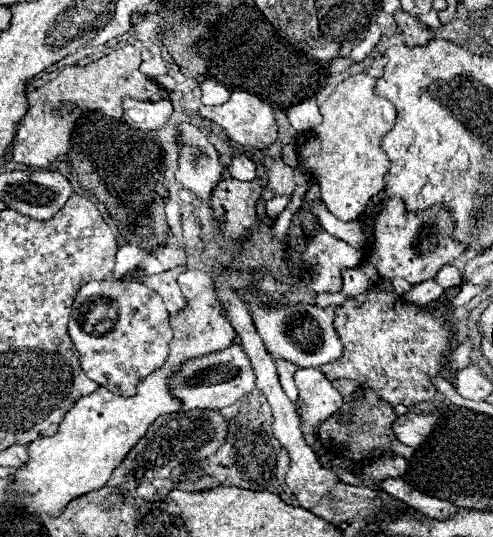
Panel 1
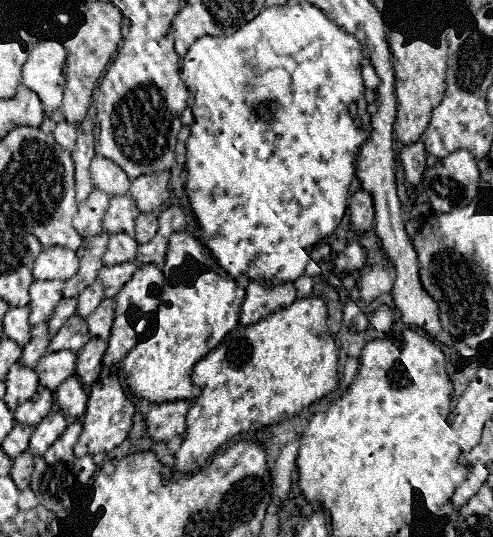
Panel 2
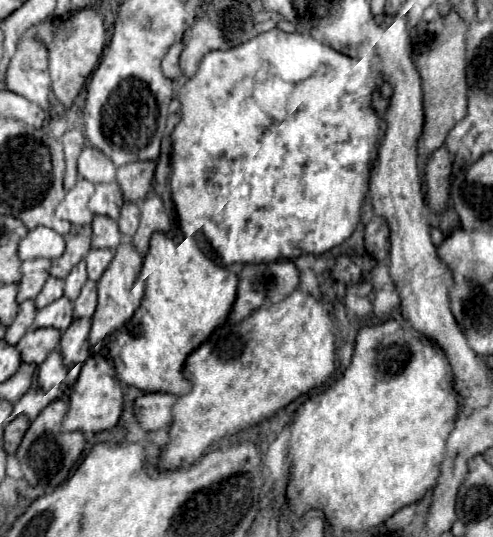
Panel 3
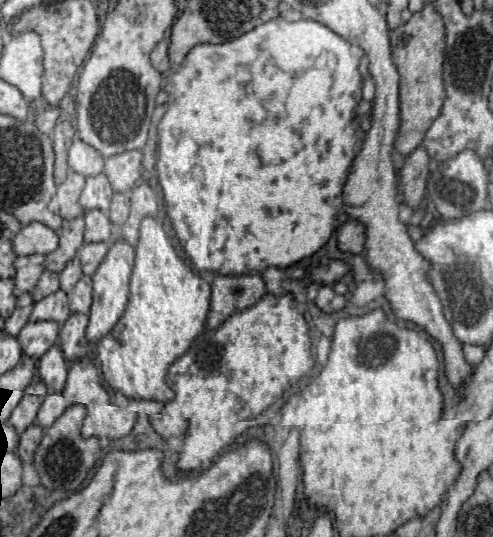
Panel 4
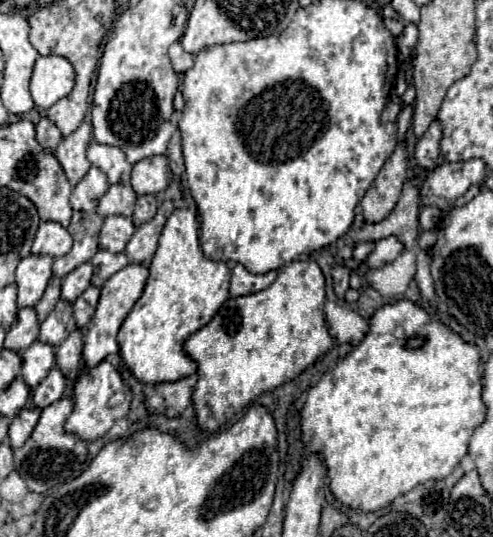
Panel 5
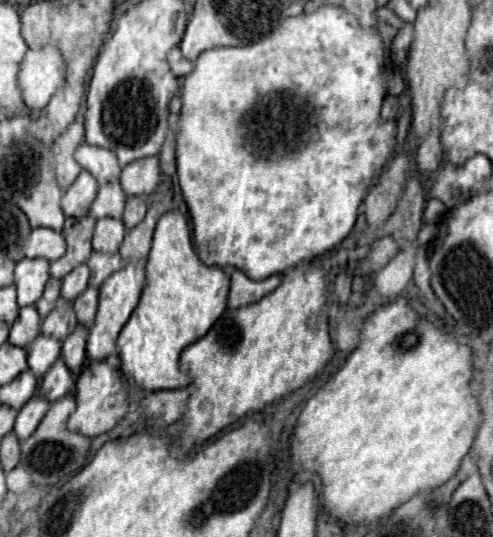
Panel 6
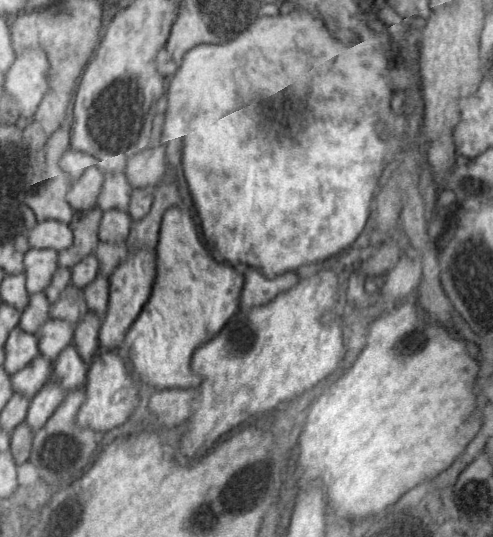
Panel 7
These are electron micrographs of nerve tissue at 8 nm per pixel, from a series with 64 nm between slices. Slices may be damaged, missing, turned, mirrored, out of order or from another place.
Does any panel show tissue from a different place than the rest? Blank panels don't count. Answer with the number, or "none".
1

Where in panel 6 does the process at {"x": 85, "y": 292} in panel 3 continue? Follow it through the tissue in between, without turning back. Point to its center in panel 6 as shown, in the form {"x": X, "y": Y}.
{"x": 86, "y": 305}

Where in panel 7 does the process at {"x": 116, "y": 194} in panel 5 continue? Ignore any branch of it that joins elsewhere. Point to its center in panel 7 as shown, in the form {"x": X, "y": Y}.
{"x": 117, "y": 191}

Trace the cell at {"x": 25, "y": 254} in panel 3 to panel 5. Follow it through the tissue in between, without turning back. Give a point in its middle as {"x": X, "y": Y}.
{"x": 52, "y": 240}

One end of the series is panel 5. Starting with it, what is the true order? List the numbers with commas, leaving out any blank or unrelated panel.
5, 6, 7, 2, 4, 3

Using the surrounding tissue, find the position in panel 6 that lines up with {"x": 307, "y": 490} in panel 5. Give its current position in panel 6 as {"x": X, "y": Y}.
{"x": 302, "y": 497}

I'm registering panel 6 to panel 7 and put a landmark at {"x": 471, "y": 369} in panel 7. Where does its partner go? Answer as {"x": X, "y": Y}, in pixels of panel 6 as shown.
{"x": 463, "y": 374}

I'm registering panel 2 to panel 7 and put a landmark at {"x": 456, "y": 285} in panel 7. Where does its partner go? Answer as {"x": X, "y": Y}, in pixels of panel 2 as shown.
{"x": 433, "y": 286}

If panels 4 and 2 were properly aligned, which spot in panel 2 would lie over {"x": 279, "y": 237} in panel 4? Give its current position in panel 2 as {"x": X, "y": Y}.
{"x": 296, "y": 217}

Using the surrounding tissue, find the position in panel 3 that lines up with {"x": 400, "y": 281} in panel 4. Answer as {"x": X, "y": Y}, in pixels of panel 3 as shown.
{"x": 417, "y": 288}

